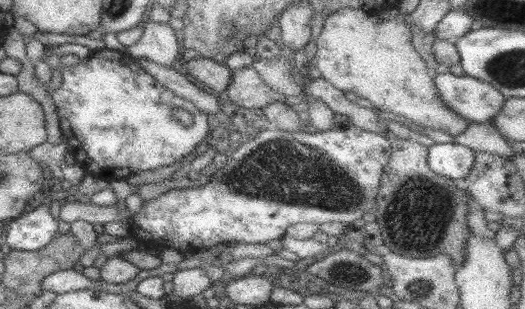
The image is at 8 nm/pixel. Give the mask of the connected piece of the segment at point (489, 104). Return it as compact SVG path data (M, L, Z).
M447 70L433 75L439 99L460 117L473 123L492 122L506 101L493 85L470 76L457 76Z

